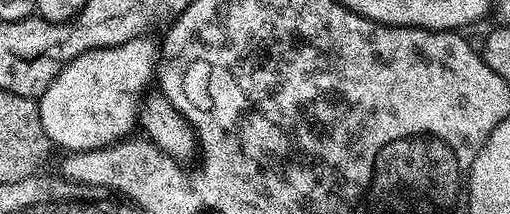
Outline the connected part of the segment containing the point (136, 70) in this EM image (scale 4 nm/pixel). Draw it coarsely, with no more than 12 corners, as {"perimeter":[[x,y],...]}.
{"perimeter":[[157,44],[73,58],[37,103],[52,145],[109,148],[136,131]]}

